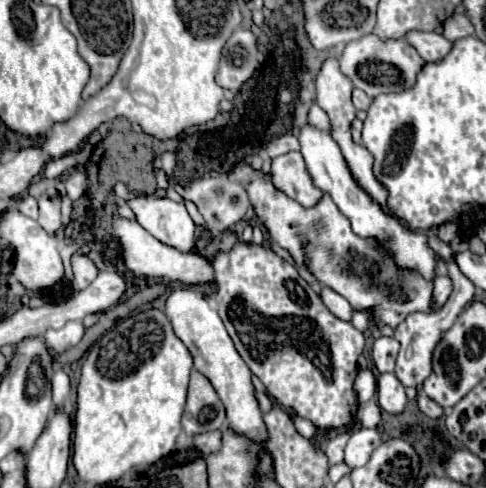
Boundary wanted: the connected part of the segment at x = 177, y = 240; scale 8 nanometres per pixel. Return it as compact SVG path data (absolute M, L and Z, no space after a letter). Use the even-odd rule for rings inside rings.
M132 192L128 206L132 208L138 224L146 228L160 242L174 246L182 252L194 250L196 246L196 224L186 212L184 204L170 198L154 198Z

